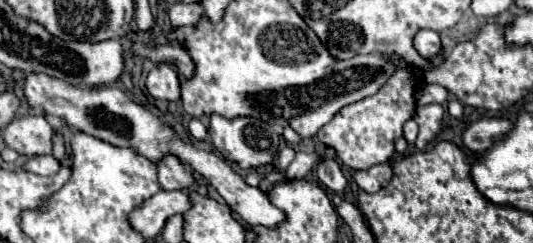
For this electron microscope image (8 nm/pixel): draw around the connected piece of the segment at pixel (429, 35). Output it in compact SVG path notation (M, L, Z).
M419 30L413 38L413 48L423 56L423 58L429 58L433 54L439 54L441 52L441 40L439 40L439 34L433 32L433 30Z

